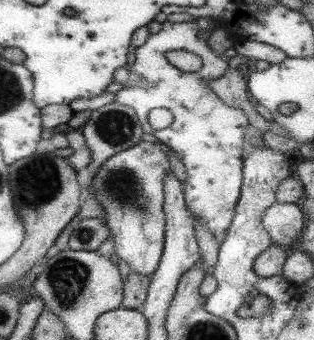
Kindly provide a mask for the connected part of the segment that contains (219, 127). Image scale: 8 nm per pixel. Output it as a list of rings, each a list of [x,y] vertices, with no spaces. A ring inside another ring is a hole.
[[[165,20],[161,29],[150,34],[147,40],[141,46],[137,46],[134,54],[134,72],[133,83],[123,86],[122,89],[114,93],[114,101],[132,108],[140,122],[142,132],[152,133],[156,139],[159,139],[165,147],[171,148],[171,151],[178,155],[185,168],[185,183],[182,184],[185,208],[191,214],[194,222],[205,222],[207,230],[211,234],[219,234],[227,230],[233,218],[234,208],[240,196],[242,183],[242,160],[241,156],[246,152],[246,134],[249,128],[248,118],[241,110],[232,109],[231,106],[225,106],[217,95],[207,87],[211,80],[221,78],[227,70],[227,59],[217,56],[211,51],[207,42],[199,40],[197,32],[199,28],[195,22],[171,22]],[[169,50],[185,50],[196,54],[201,60],[202,65],[195,72],[181,72],[173,68],[165,58],[165,52]],[[153,108],[165,108],[171,112],[171,124],[165,130],[151,130],[147,124],[147,113]]]

